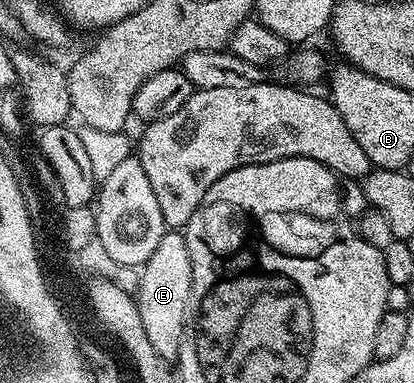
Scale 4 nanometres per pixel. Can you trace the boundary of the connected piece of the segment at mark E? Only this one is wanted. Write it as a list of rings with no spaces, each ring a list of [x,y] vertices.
[[[167,231],[160,239],[156,251],[141,266],[136,300],[140,319],[144,319],[144,331],[164,360],[173,362],[180,351],[182,336],[186,330],[190,312],[190,292],[192,291],[192,259],[188,255],[188,243],[178,231]]]

